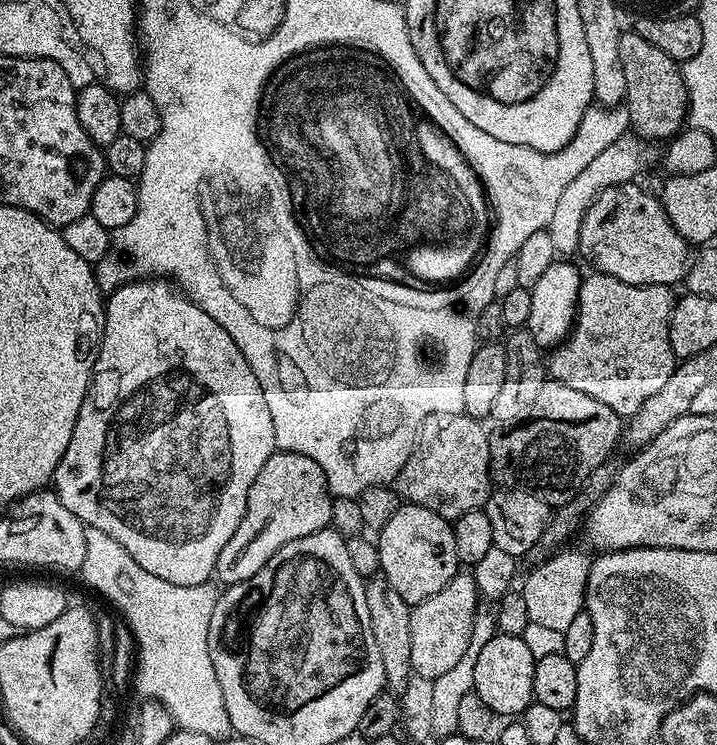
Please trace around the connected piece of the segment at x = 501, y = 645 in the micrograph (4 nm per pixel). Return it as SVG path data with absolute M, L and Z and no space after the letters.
M494 635L490 642L486 642L486 646L482 646L482 651L478 654L478 662L474 665L472 691L478 694L478 698L482 698L482 702L486 702L486 706L490 706L493 717L519 717L534 703L532 695L536 662L522 636Z

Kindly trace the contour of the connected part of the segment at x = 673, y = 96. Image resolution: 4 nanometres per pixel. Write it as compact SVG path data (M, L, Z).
M637 32L621 35L618 42L618 58L620 65L626 70L626 107L631 131L645 141L667 142L671 140L685 127L688 118L688 87L684 84L681 65L674 58L670 58L670 54L662 54L658 46L650 46L650 42L646 42L646 38L642 38Z

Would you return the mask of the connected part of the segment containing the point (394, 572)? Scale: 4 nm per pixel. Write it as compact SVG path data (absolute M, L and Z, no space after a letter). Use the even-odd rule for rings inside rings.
M401 503L394 518L378 533L378 547L380 572L410 606L438 594L458 571L451 523L434 514L434 510L426 510L426 506Z

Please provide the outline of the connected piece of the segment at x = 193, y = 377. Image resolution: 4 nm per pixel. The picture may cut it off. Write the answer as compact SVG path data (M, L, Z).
M164 278L131 280L111 289L104 305L104 335L100 338L96 365L92 367L92 381L88 383L82 410L78 410L78 422L74 422L70 446L66 446L66 454L62 454L62 462L58 462L54 477L56 497L70 514L77 516L87 527L110 534L110 538L122 545L122 550L126 550L142 570L158 574L158 578L165 582L174 582L174 586L206 584L213 579L218 554L222 554L226 542L234 538L234 530L238 530L238 522L242 522L242 514L246 514L248 491L250 486L254 486L254 478L258 478L258 470L266 466L266 458L275 451L274 418L270 418L266 394L262 386L258 386L258 378L254 378L254 370L250 370L250 362L242 358L242 350L238 350L234 338L230 338L230 334L226 334L226 330L222 330L206 310L183 295L175 283Z

